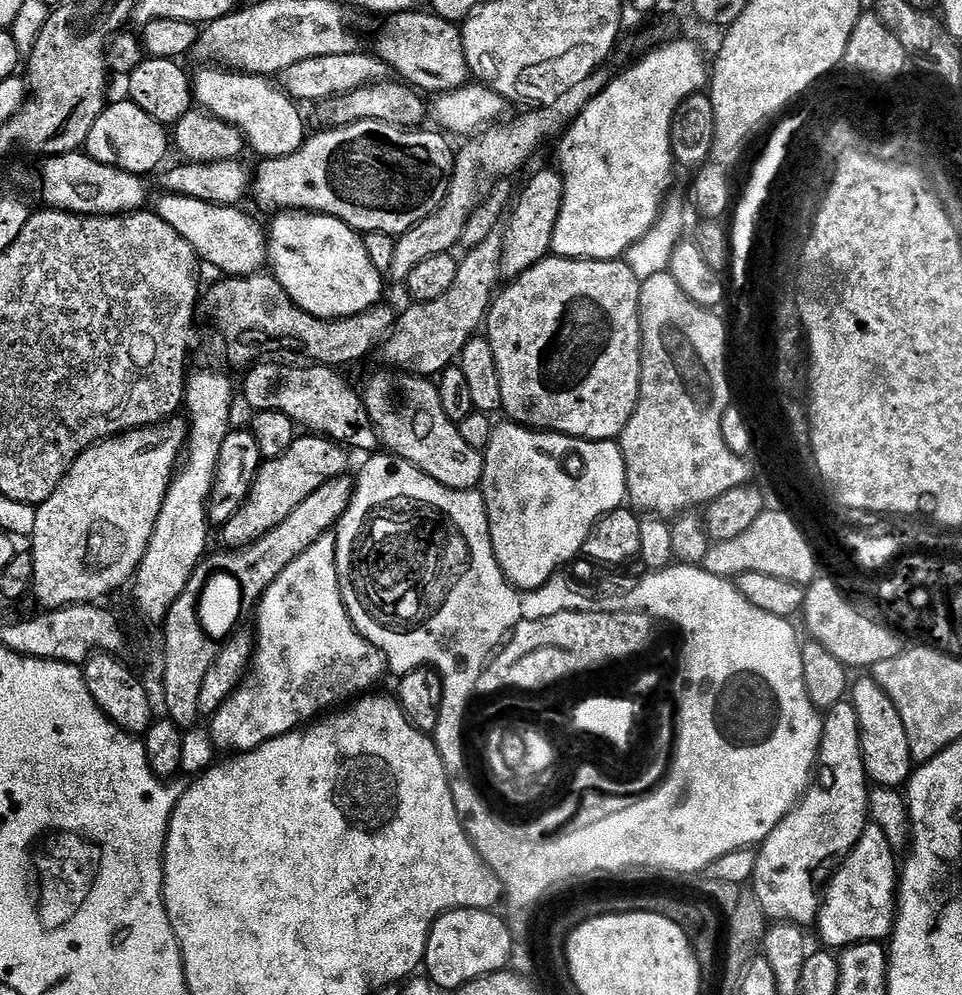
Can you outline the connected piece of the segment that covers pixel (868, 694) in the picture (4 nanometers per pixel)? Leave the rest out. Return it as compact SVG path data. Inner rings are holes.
M865 678L851 685L850 702L858 714L860 727L860 749L864 755L864 769L868 771L868 779L873 785L882 788L900 790L907 785L913 771L914 761L910 754L906 726L898 707L877 686L871 678Z

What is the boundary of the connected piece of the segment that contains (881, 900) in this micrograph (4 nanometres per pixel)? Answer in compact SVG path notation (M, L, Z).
M874 823L864 829L862 838L851 852L843 857L840 869L831 873L832 881L822 892L818 925L820 940L825 949L843 950L852 944L884 942L896 927L898 911L897 849L890 846L886 834Z

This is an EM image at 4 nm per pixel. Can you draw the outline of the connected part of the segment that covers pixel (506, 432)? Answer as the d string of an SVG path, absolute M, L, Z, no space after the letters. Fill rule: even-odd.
M515 422L497 423L488 447L484 449L484 476L480 488L486 502L492 546L504 577L521 592L534 592L557 575L563 564L584 551L590 530L606 514L625 503L628 495L626 462L616 440L582 440L525 428Z

